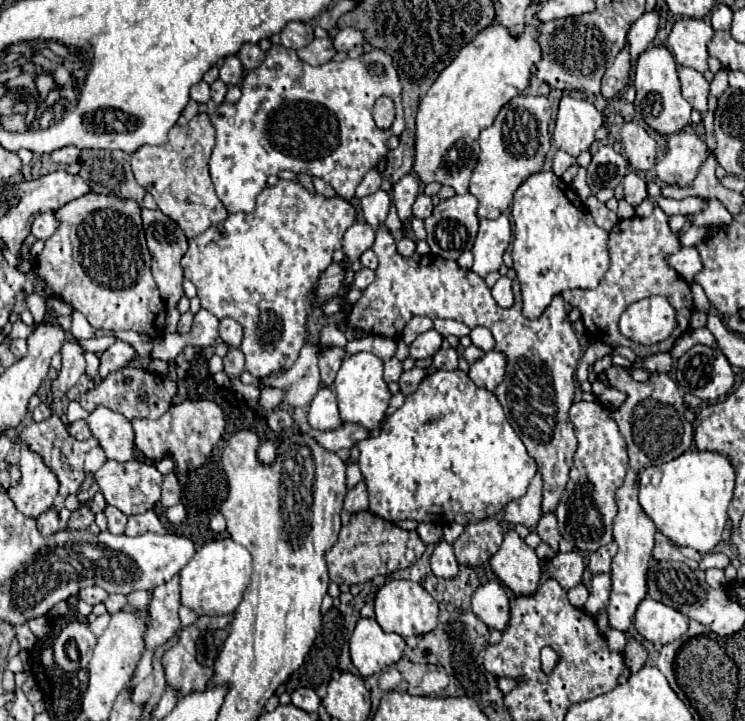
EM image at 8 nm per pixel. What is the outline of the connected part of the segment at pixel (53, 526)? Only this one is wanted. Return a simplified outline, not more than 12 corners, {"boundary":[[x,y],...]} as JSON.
{"boundary":[[48,510],[36,520],[42,536],[60,528],[58,512]]}

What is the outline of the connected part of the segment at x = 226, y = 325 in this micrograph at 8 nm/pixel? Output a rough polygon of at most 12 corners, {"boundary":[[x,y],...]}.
{"boundary":[[234,318],[220,320],[220,338],[240,346],[242,326]]}

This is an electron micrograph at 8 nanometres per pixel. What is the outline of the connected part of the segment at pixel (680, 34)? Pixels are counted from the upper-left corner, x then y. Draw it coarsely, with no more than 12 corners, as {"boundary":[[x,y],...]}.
{"boundary":[[696,18],[676,20],[668,50],[678,64],[708,70],[706,44],[714,28]]}

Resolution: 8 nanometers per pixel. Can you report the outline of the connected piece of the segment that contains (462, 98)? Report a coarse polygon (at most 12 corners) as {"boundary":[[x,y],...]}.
{"boundary":[[492,24],[422,96],[412,172],[468,192],[480,130],[528,88],[528,28]]}

